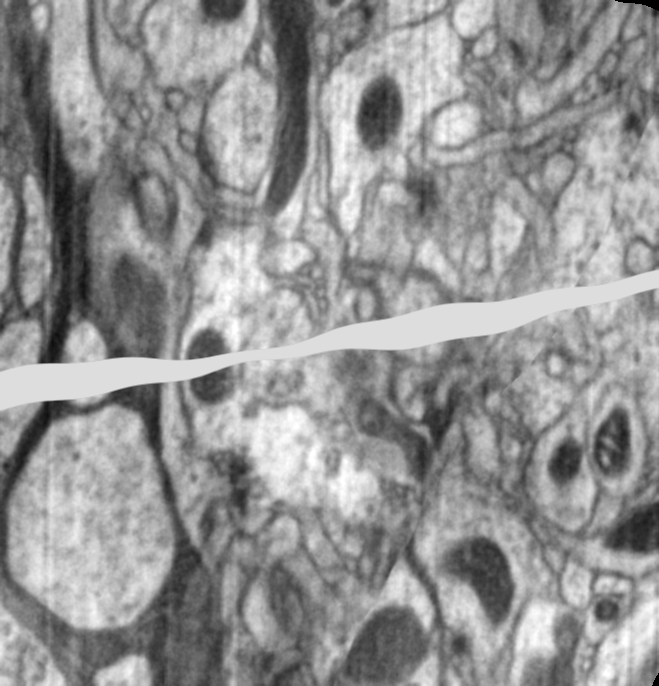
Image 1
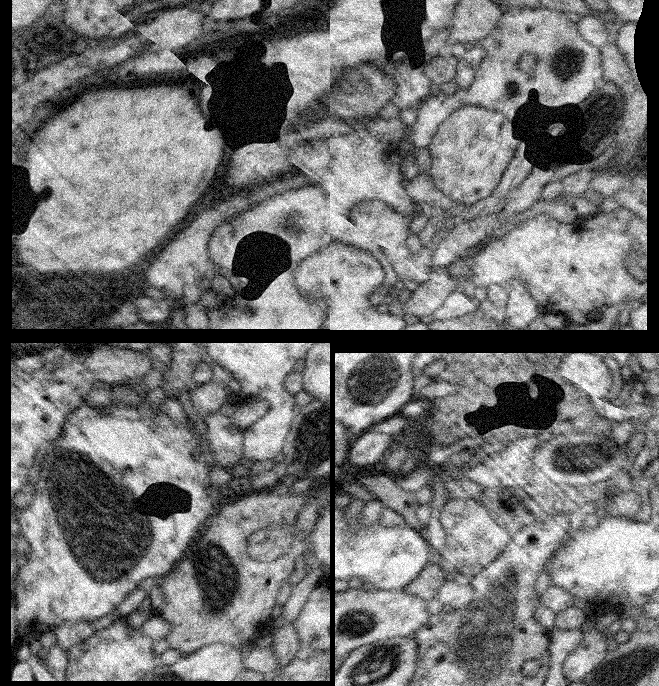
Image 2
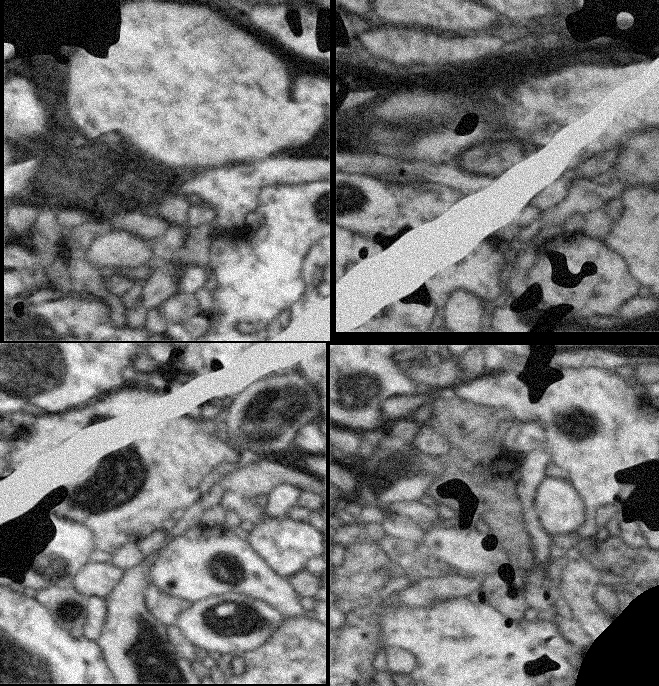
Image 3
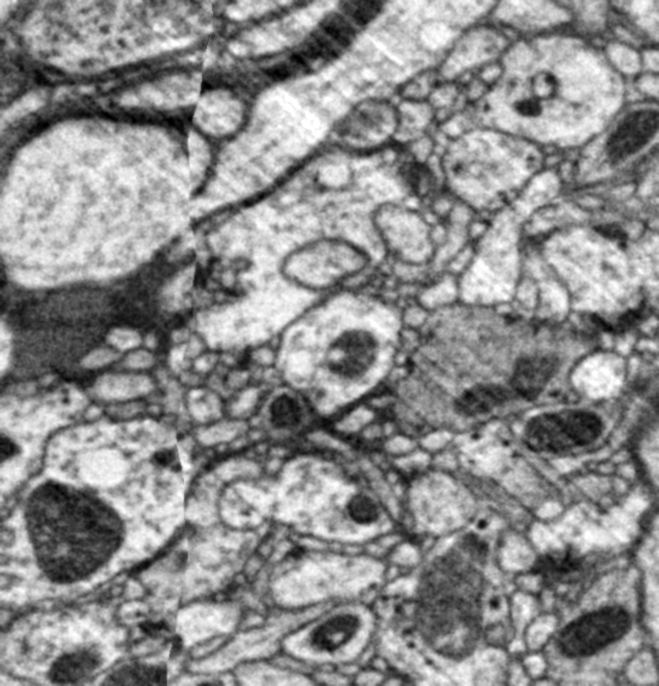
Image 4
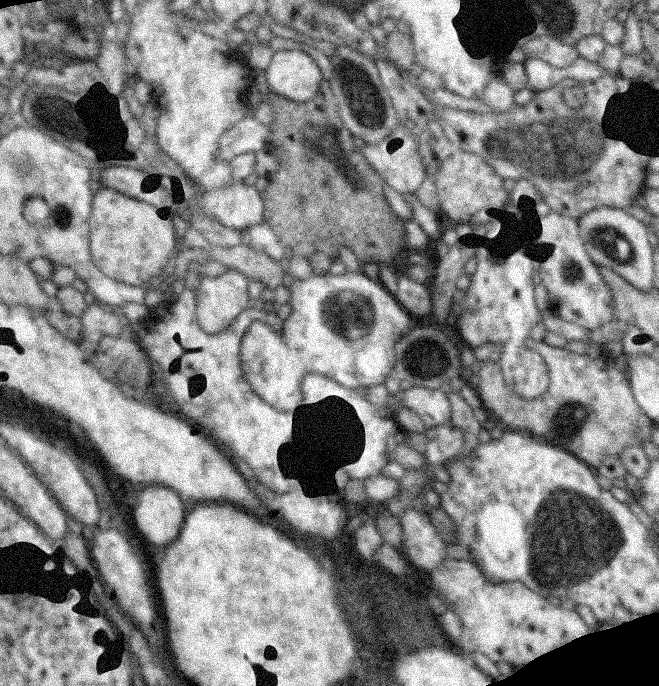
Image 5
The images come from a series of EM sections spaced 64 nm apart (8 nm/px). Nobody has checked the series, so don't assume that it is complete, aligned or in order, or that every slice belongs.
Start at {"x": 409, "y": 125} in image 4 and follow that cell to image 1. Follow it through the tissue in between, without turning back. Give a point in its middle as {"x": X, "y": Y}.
{"x": 154, "y": 159}

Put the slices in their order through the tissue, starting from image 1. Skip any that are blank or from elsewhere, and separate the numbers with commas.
1, 3, 2, 5, 4

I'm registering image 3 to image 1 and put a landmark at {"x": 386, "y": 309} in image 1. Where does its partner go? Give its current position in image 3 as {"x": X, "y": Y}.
{"x": 385, "y": 426}

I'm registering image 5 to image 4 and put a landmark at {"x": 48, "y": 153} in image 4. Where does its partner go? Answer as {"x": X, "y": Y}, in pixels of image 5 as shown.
{"x": 215, "y": 672}

